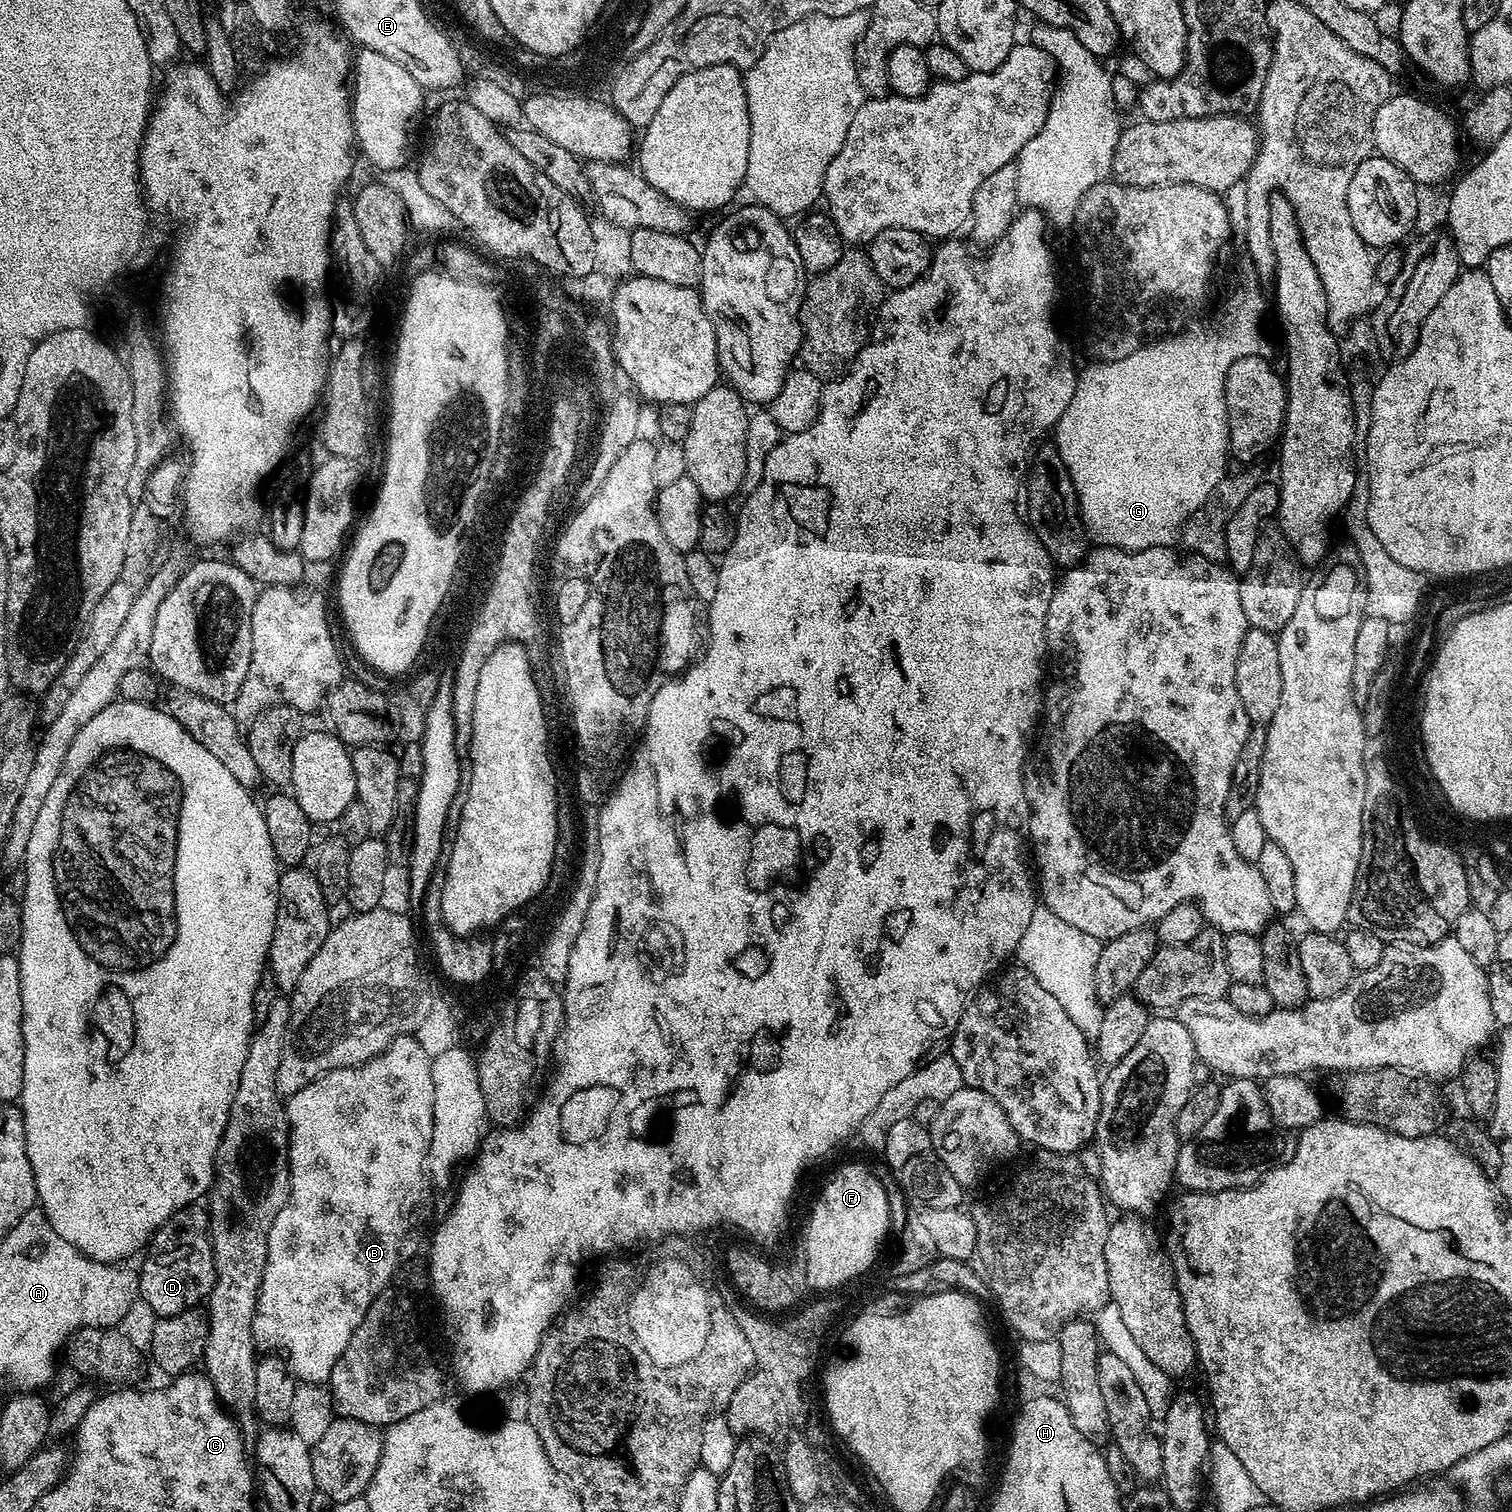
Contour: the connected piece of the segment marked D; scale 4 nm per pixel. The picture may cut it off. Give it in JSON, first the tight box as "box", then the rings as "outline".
{"box":[138,1203,216,1317],"outline":[[[195,1203],[178,1210],[152,1235],[143,1256],[144,1261],[138,1264],[138,1296],[149,1304],[157,1317],[182,1314],[186,1310],[203,1305],[208,1295],[212,1293],[216,1281],[216,1267],[212,1253],[212,1224],[208,1221],[207,1207]]]}

